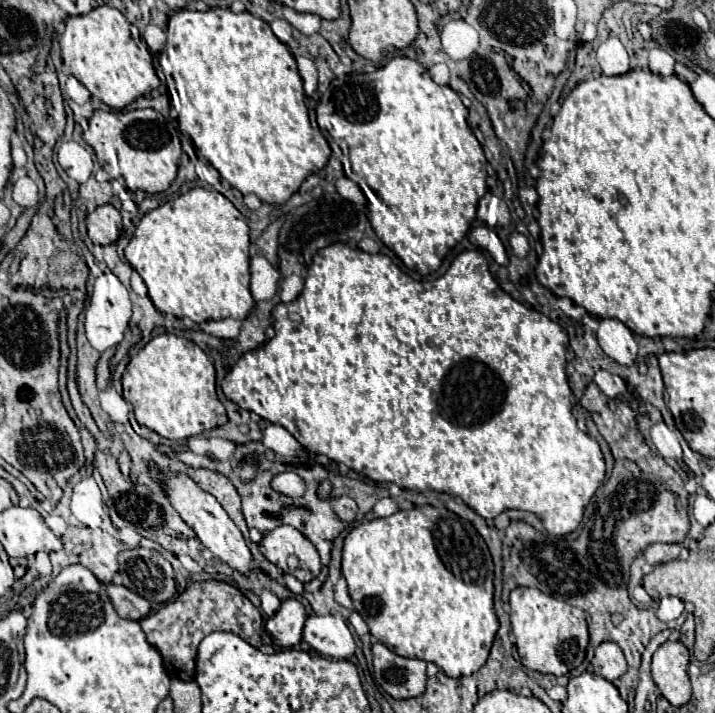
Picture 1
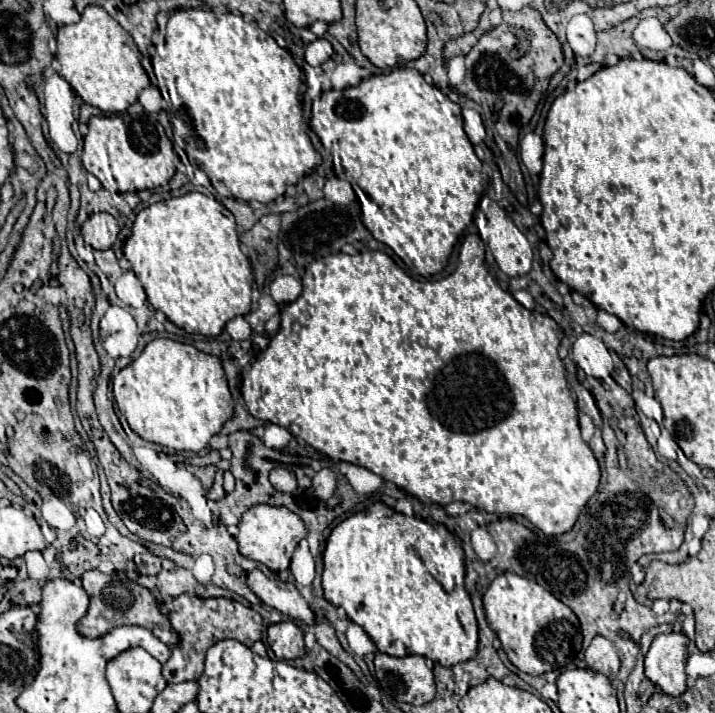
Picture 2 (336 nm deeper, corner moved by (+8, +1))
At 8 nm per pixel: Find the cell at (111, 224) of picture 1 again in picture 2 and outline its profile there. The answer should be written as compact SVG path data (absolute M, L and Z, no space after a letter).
M96 213L86 219L80 233L94 249L110 249L118 237L118 221L110 213Z

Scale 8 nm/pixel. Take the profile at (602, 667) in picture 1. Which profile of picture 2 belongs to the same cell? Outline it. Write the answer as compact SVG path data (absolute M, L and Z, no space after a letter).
M594 637L590 647L586 649L586 667L598 673L604 673L606 677L614 677L620 669L620 659L616 647L606 637Z

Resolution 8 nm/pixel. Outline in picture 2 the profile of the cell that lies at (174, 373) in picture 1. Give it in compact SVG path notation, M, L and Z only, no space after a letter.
M154 339L150 341L138 359L134 359L128 367L124 367L112 379L112 391L120 411L126 415L126 421L134 433L142 439L176 449L176 451L202 451L210 437L216 435L224 421L228 421L234 413L232 395L228 391L228 383L224 377L224 369L218 357L202 353L192 345L178 343L172 339Z

